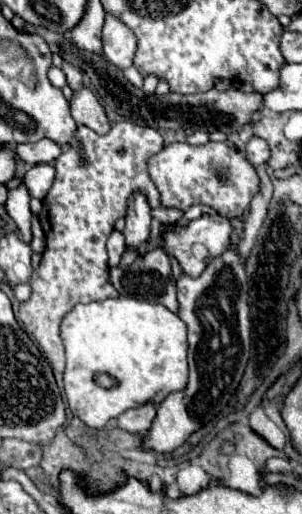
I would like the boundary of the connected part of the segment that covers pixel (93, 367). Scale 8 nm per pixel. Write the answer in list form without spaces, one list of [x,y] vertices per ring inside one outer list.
[[[117,297],[117,299],[103,299],[103,301],[93,301],[93,303],[79,303],[75,305],[75,309],[71,309],[71,313],[67,313],[67,317],[63,317],[61,321],[61,339],[65,345],[65,355],[67,355],[67,367],[63,373],[63,383],[65,383],[65,395],[67,395],[67,403],[69,409],[75,417],[79,417],[87,427],[91,429],[101,429],[107,425],[107,421],[119,417],[121,413],[125,413],[127,409],[135,409],[147,401],[159,403],[161,397],[165,399],[171,391],[181,391],[187,385],[187,327],[185,323],[177,317],[177,313],[171,313],[167,307],[159,305],[159,303],[147,303],[147,301],[137,301],[133,297]]]

